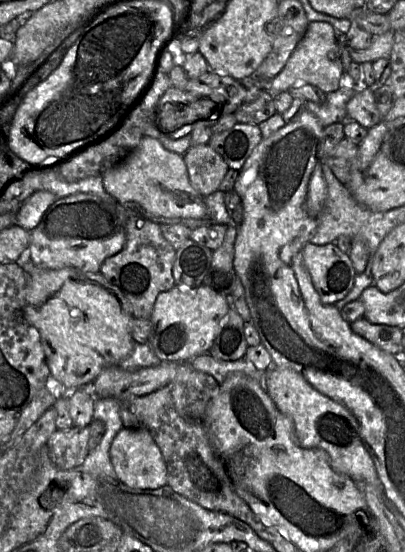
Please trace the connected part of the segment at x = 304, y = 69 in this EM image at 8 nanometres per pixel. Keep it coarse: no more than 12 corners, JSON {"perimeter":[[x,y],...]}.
{"perimeter":[[312,21],[272,93],[311,84],[323,92],[343,83],[336,30]]}

